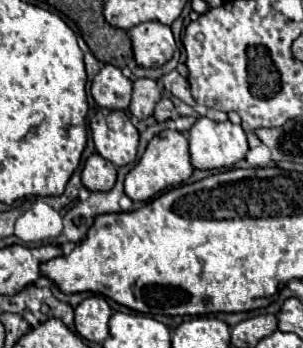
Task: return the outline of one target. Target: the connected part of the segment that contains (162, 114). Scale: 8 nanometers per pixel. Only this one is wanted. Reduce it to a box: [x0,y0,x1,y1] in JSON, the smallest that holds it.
[153,98,173,122]

